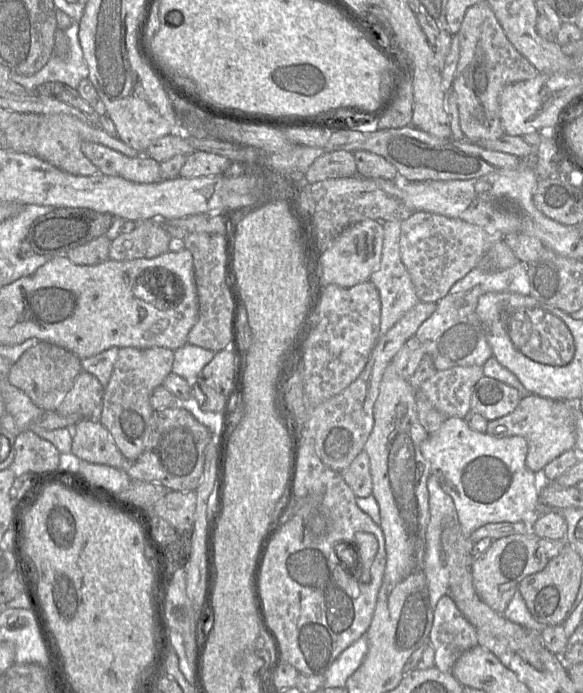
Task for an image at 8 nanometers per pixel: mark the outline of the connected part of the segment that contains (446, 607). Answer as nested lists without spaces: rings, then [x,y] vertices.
[[[444,595],[434,610],[429,643],[435,652],[435,667],[452,673],[457,659],[478,646],[477,629],[461,614],[450,595]]]

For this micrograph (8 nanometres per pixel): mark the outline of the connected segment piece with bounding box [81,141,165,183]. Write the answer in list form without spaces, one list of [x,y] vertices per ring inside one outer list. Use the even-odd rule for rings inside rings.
[[[91,141],[83,142],[81,149],[84,155],[97,166],[99,173],[122,177],[137,183],[153,183],[165,180],[161,179],[160,163],[145,154],[129,157],[107,146]]]

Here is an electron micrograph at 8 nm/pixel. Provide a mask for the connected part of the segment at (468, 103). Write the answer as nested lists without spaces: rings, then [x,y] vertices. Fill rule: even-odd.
[[[486,1],[469,7],[457,32],[459,60],[451,88],[456,93],[460,128],[470,141],[494,140],[504,135],[500,95],[508,85],[535,78],[539,72],[508,40]]]

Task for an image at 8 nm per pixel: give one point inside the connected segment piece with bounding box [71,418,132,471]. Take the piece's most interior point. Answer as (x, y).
(92, 442)

